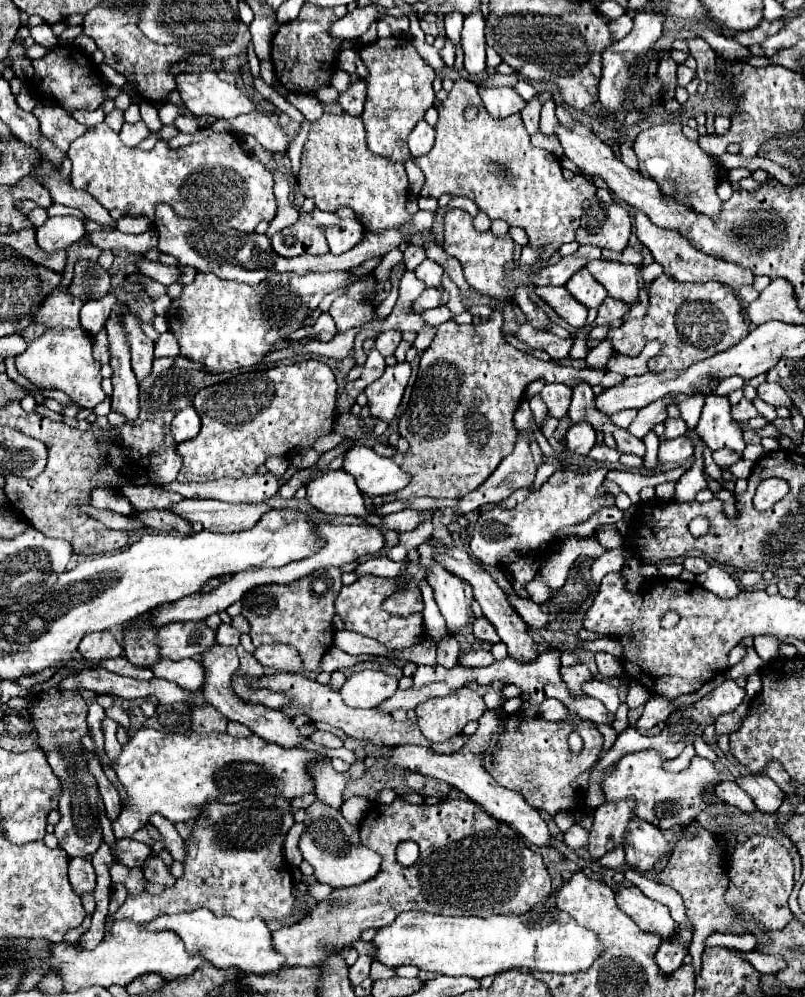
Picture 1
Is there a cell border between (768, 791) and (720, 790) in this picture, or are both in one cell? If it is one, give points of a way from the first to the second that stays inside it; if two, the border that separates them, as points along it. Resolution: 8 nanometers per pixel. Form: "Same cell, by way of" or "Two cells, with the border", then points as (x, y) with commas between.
Two cells, with the border (735, 780), (739, 784), (739, 787), (741, 787), (741, 789), (744, 789), (752, 797), (753, 803), (755, 803), (755, 805), (757, 806), (757, 810)

